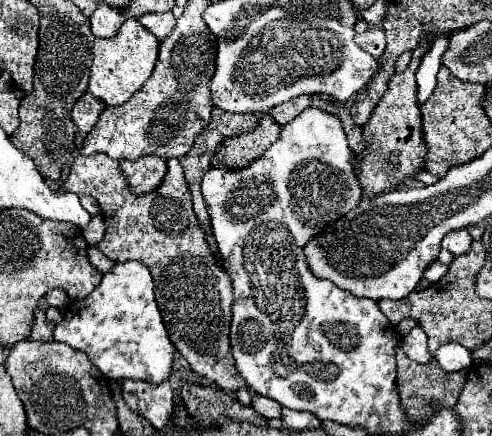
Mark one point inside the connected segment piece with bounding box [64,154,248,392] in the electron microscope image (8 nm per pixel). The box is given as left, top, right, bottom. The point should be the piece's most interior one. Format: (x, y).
(194, 294)

